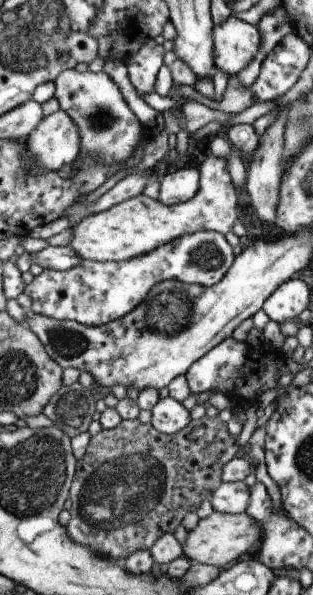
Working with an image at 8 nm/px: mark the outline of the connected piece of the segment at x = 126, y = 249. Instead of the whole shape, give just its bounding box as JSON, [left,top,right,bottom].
[70,154,239,261]

